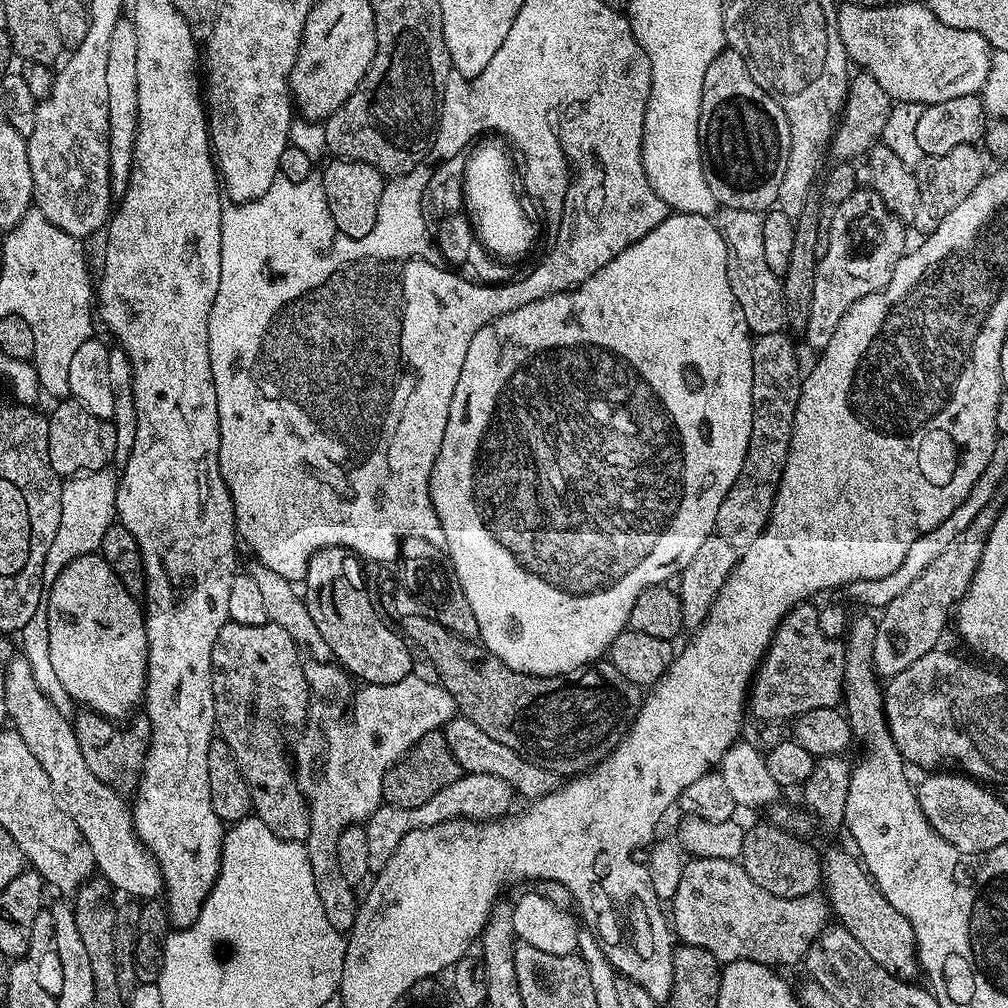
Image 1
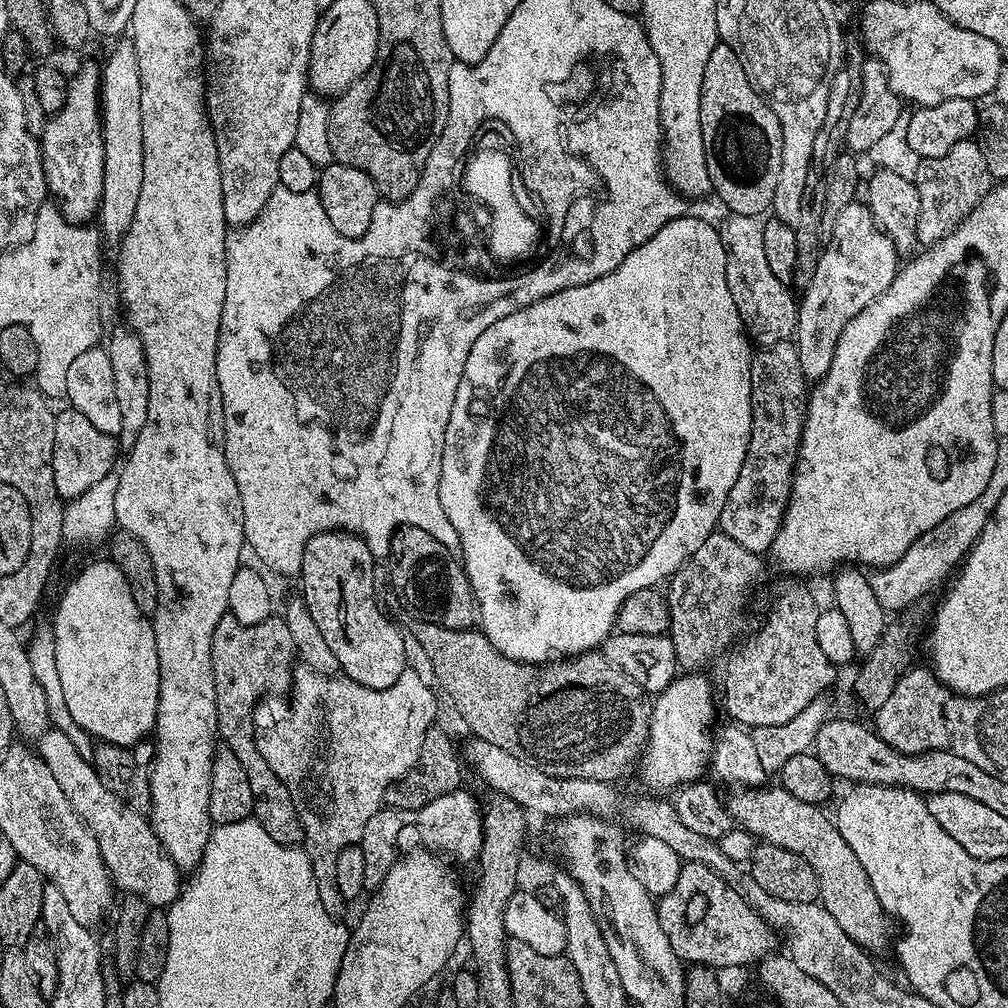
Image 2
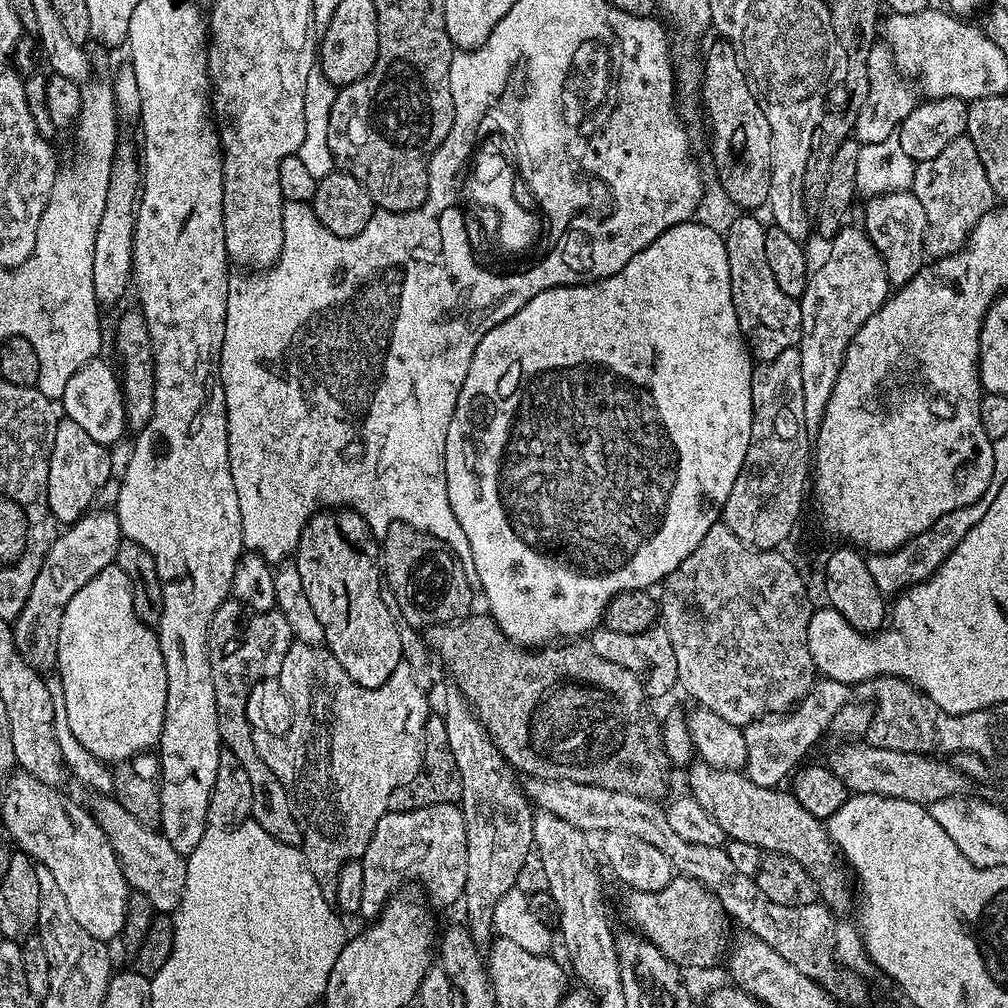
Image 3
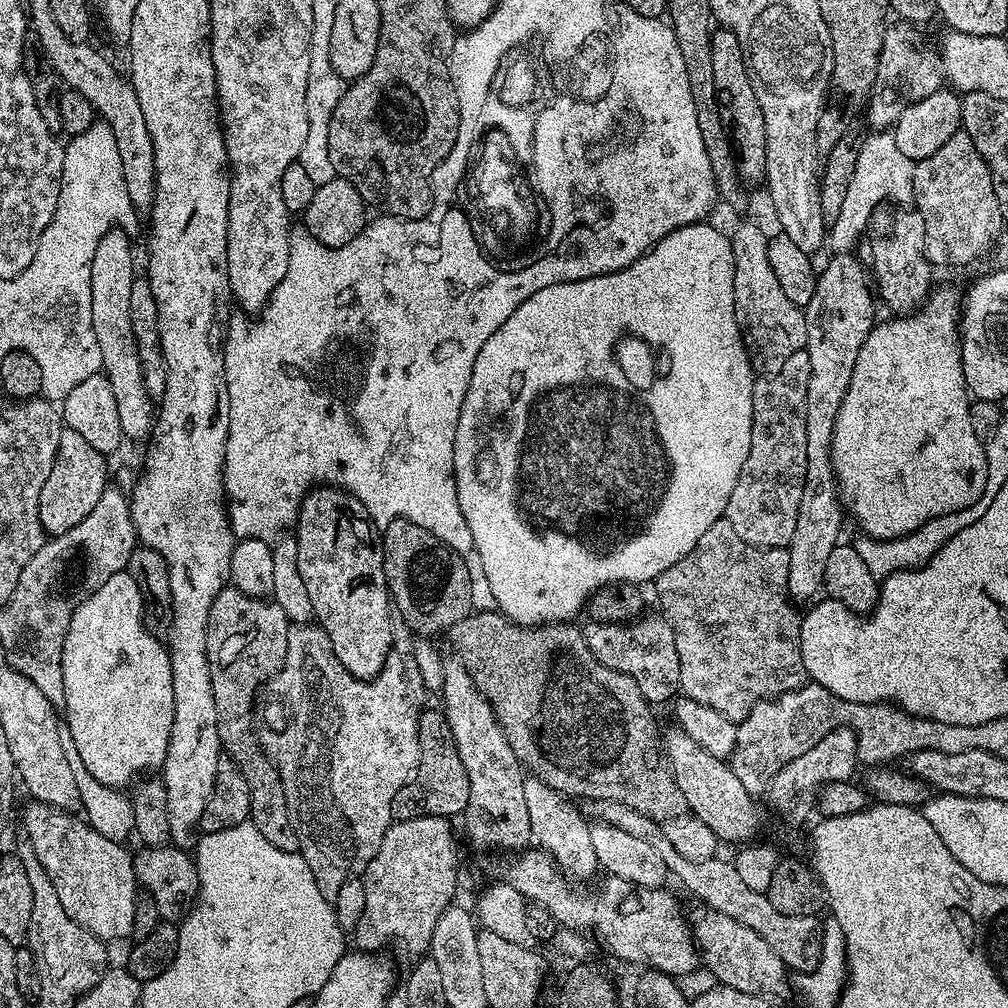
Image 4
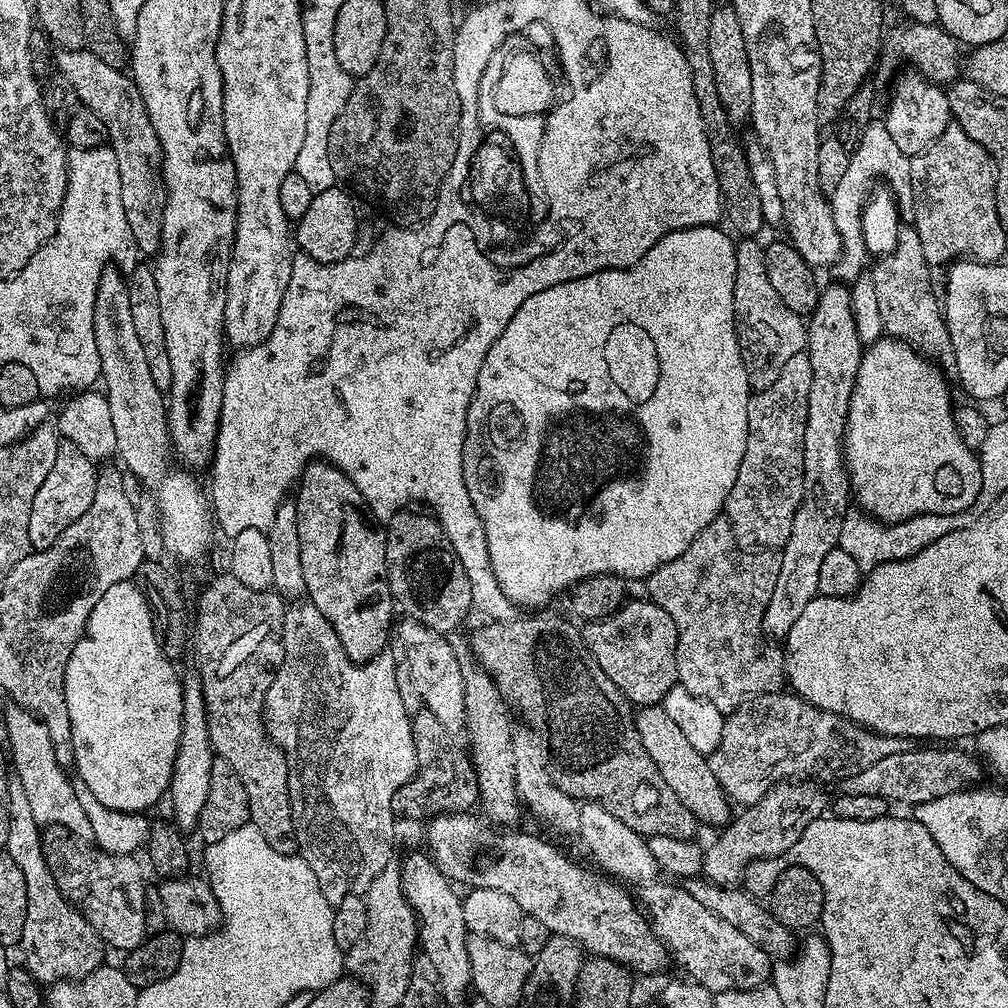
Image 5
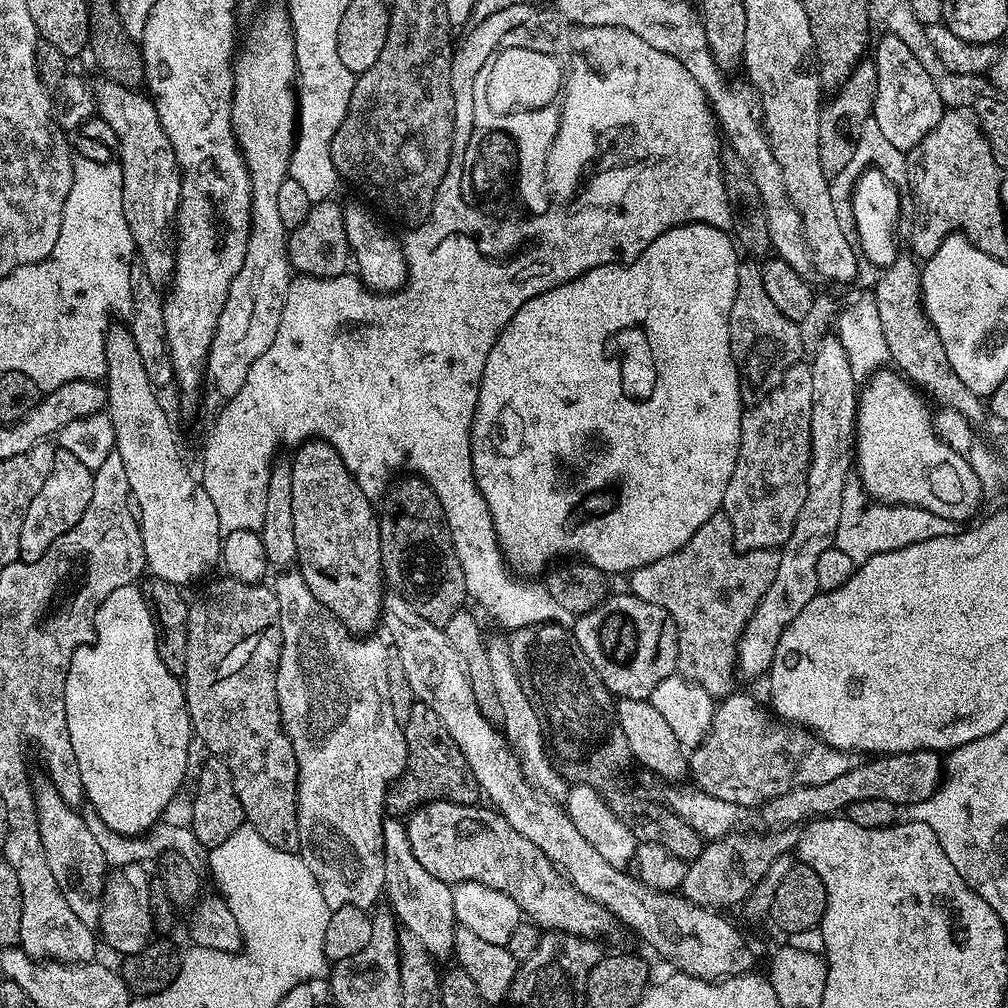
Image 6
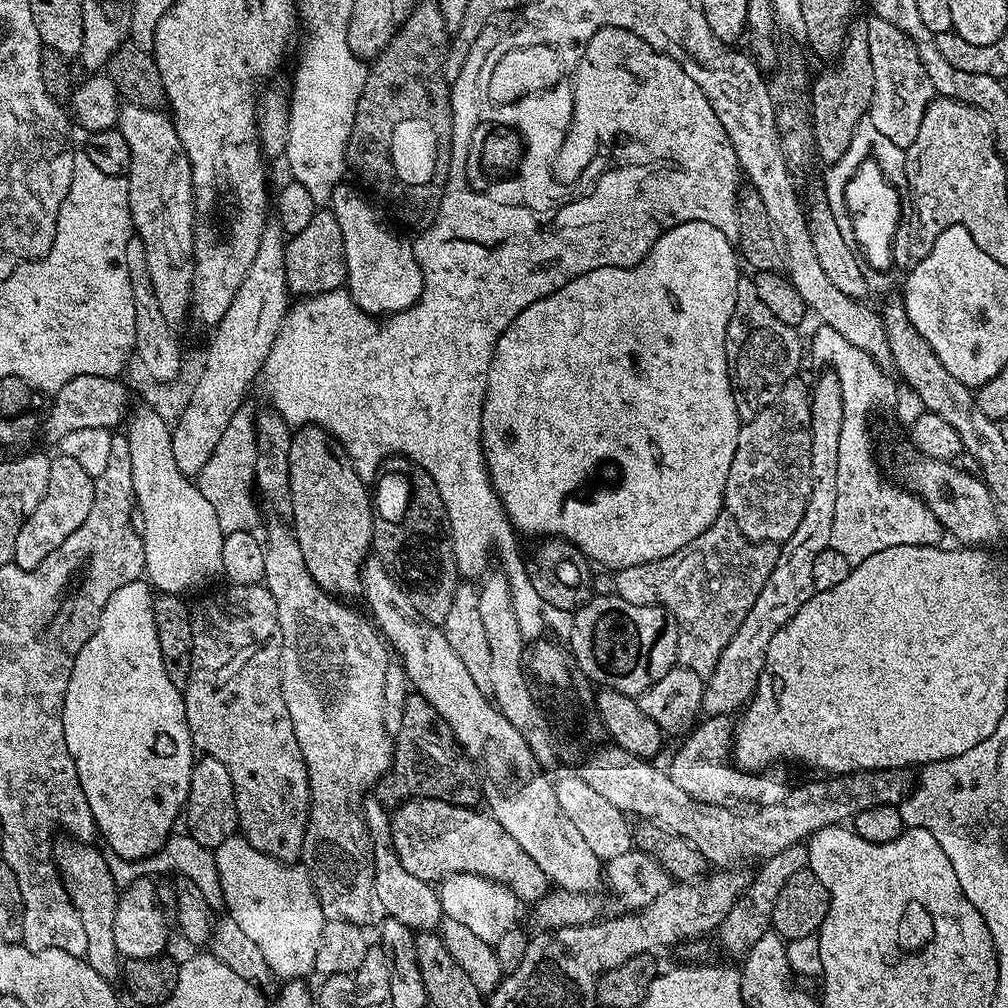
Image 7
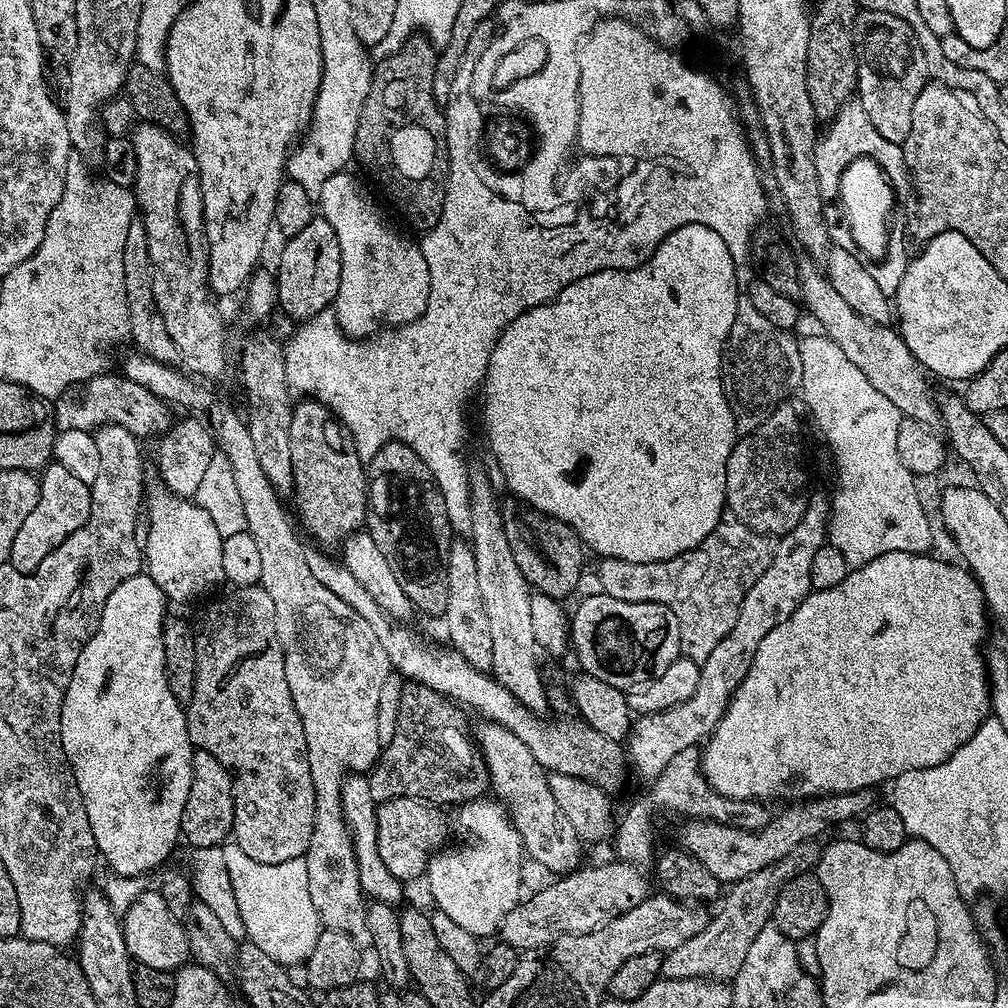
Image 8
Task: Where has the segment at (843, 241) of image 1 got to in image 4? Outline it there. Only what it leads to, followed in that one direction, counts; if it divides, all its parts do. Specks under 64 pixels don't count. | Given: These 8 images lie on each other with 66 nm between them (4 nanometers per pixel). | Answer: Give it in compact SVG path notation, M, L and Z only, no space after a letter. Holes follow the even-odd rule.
M836 254L831 258L833 260L817 275L814 298L810 298L807 308L804 309L810 378L806 390L806 482L802 486L802 502L798 506L798 526L794 526L794 538L790 538L787 546L790 558L788 595L793 601L808 599L811 601L817 595L815 592L821 591L826 558L830 558L830 550L834 550L842 540L840 527L843 526L844 520L846 521L846 512L841 505L836 475L832 470L834 422L838 416L842 398L846 396L846 386L850 386L850 374L854 370L854 362L858 362L858 350L862 350L862 342L866 342L868 332L874 326L874 319L872 320L874 292L870 287L870 276L865 265L863 268L855 260L857 257L852 254Z

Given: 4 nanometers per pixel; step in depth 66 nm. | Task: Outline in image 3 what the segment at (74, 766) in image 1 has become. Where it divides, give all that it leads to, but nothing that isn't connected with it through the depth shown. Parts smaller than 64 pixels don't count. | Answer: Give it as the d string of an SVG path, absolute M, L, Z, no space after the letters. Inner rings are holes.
M102 794L97 795L95 799L97 800L90 804L90 811L96 817L98 826L106 834L110 846L114 848L114 854L118 858L120 869L126 878L129 889L131 891L141 891L153 904L157 913L171 914L175 912L176 907L182 902L182 890L186 890L186 866L188 861L185 853L174 850L171 842L164 837L163 831L142 826L142 822L138 822L138 818L134 818L134 814L129 814L116 799Z

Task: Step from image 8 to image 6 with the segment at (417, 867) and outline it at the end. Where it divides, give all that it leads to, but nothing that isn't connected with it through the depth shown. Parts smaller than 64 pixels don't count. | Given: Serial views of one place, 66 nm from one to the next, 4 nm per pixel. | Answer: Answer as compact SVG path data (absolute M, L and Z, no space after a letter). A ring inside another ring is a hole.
M435 800L424 804L407 817L406 827L410 840L410 850L414 852L414 858L422 862L425 870L430 870L434 878L446 882L449 886L465 884L466 882L478 882L482 886L490 886L490 890L498 890L510 898L520 907L521 913L531 923L539 925L541 929L554 932L569 932L575 936L587 936L589 938L601 938L614 925L614 917L603 904L591 900L582 894L582 890L575 888L560 871L530 842L522 838L514 826L506 822L495 808L475 804L455 804L449 800Z

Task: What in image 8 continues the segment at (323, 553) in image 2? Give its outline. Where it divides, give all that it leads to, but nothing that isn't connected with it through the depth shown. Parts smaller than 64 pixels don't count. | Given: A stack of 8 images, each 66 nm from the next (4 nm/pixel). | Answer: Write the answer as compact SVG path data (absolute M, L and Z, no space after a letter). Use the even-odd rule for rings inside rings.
M304 398L293 407L290 418L290 458L294 466L294 501L305 530L316 539L313 541L320 546L339 545L353 532L361 531L369 514L366 464L358 458L352 435L325 404Z

